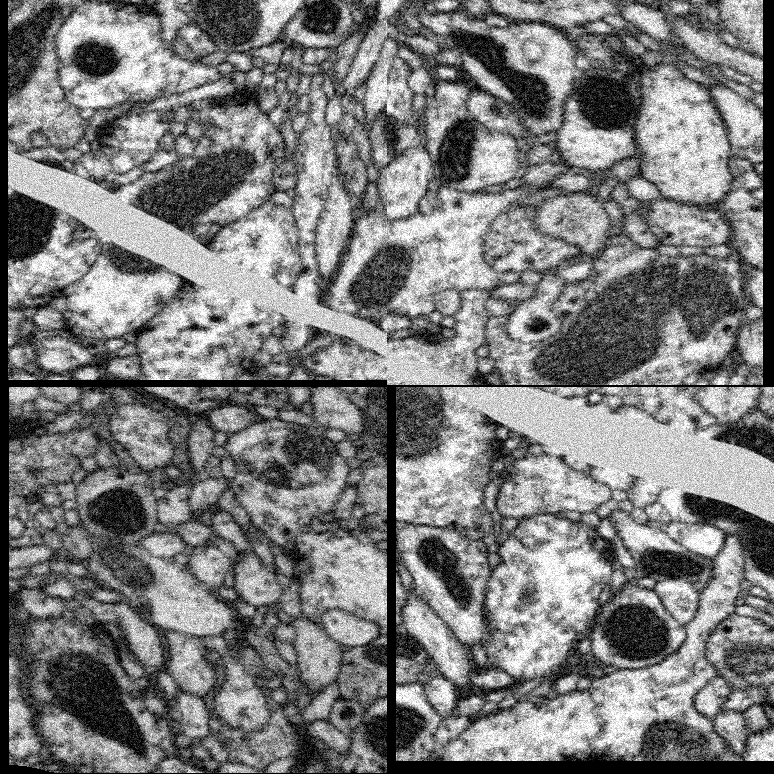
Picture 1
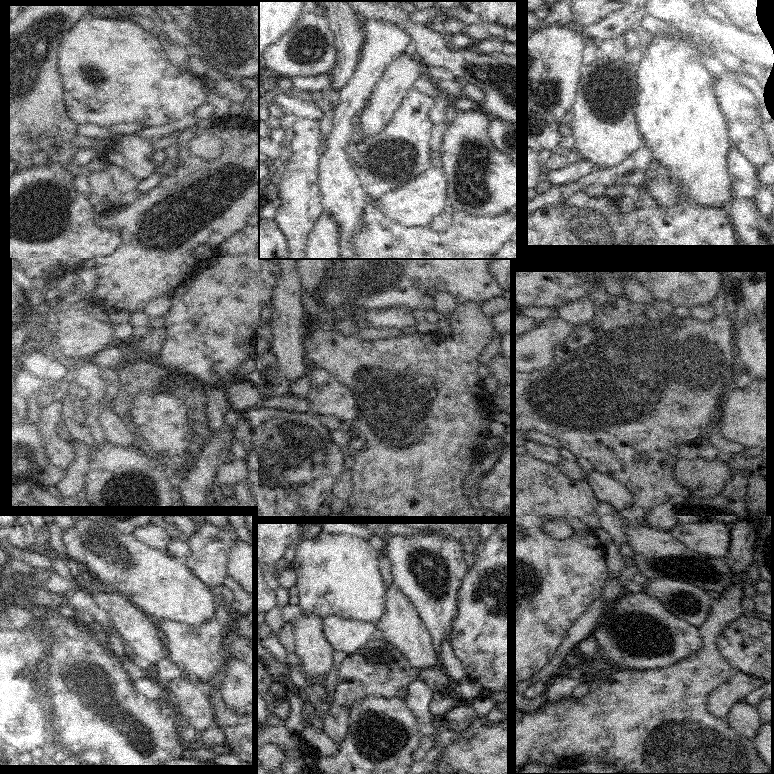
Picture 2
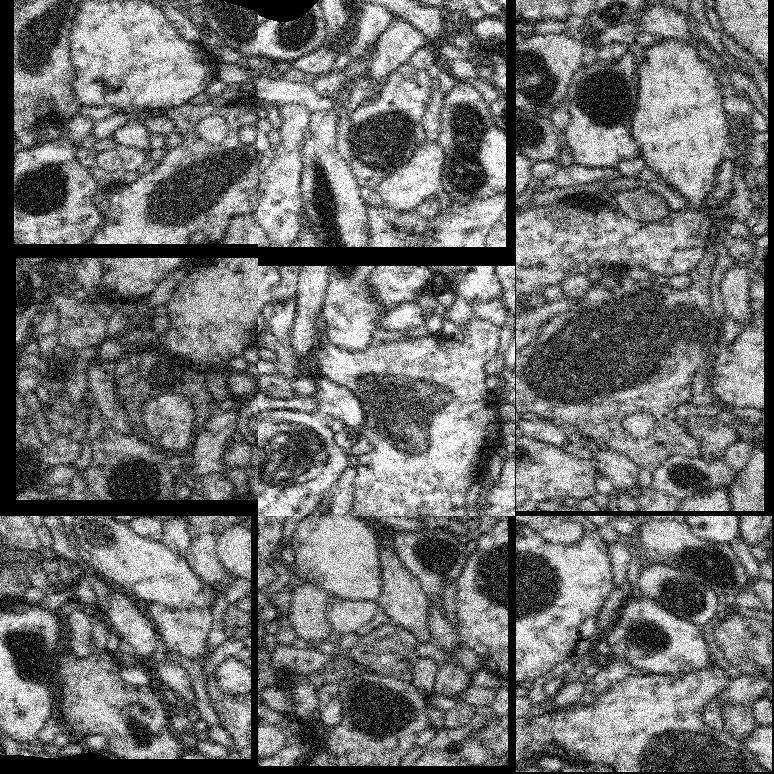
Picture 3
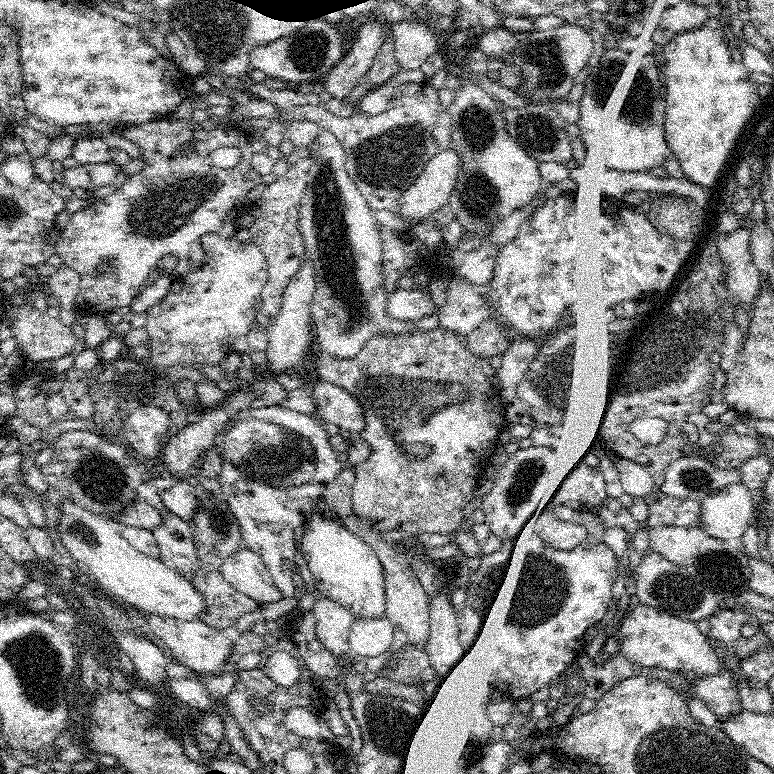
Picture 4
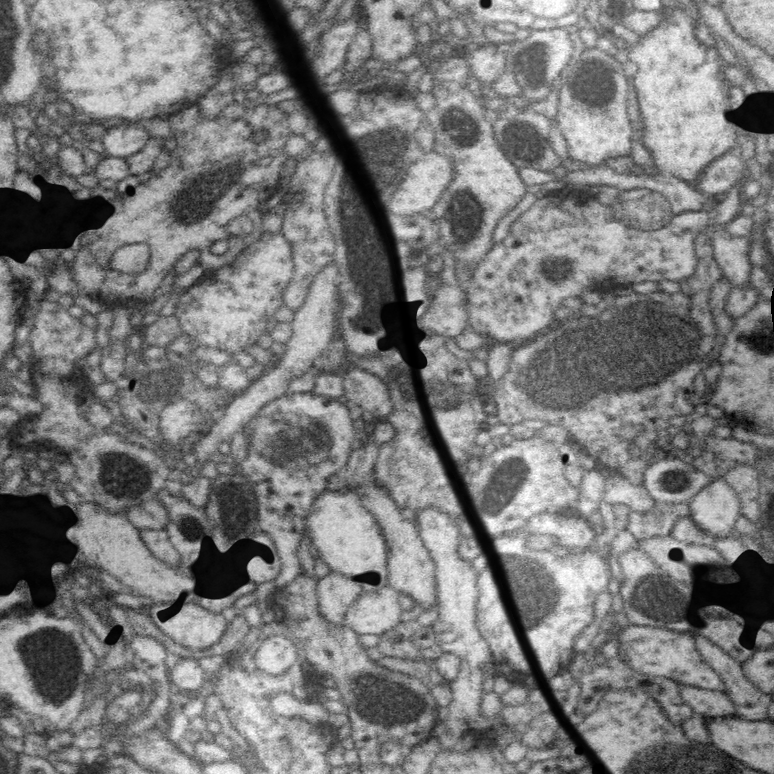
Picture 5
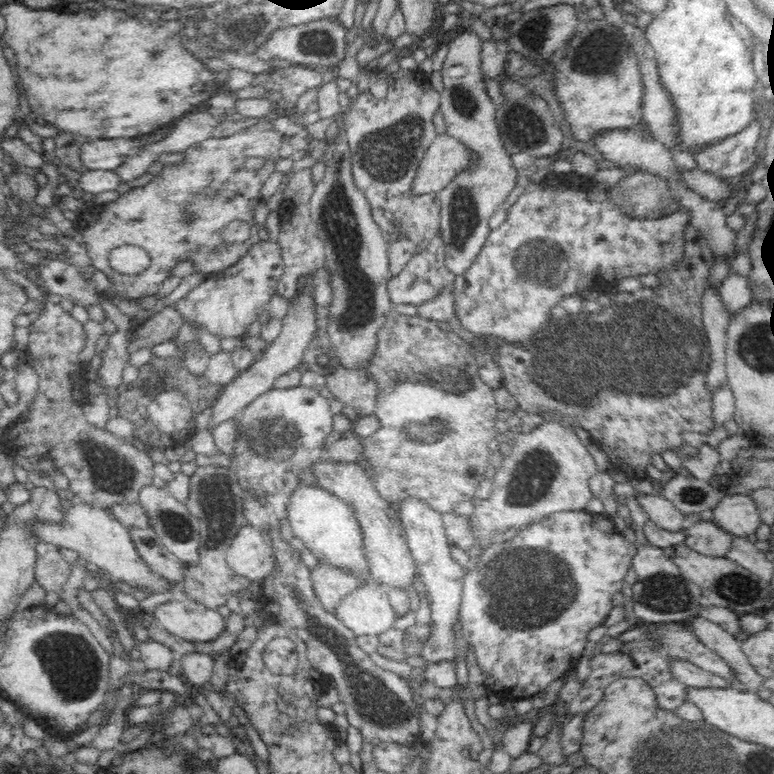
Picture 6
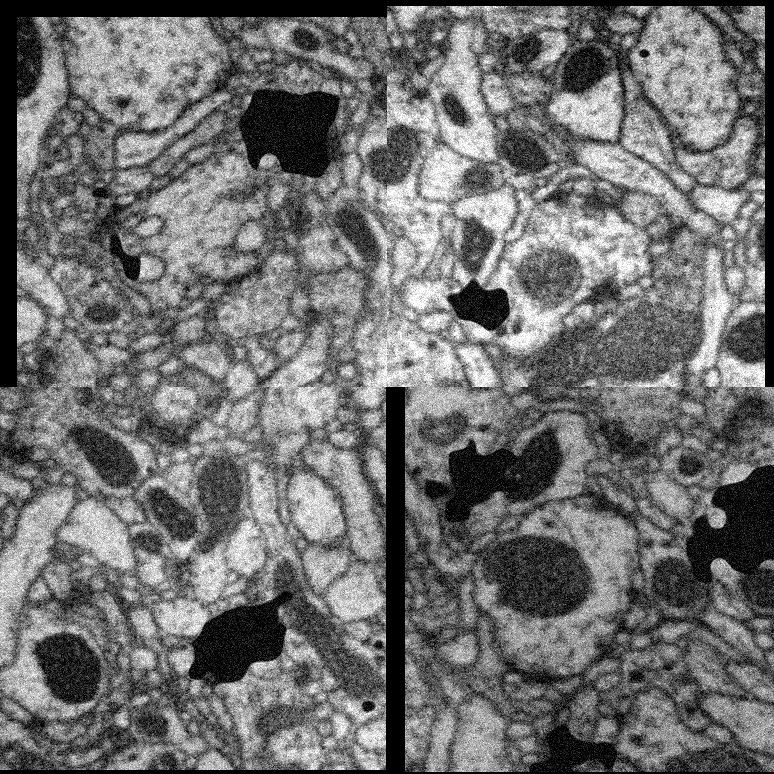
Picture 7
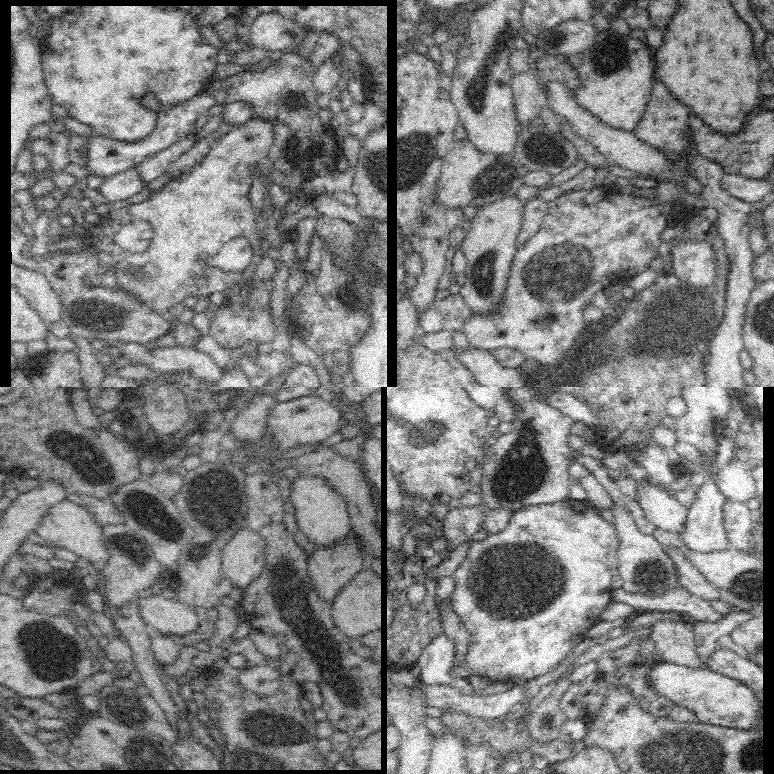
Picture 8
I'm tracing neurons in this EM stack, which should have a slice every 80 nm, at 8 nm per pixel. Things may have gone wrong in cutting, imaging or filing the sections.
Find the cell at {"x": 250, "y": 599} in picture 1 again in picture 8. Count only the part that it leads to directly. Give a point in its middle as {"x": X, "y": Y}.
{"x": 244, "y": 559}

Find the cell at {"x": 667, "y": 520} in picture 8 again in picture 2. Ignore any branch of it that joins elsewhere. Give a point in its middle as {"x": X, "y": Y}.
{"x": 607, "y": 490}

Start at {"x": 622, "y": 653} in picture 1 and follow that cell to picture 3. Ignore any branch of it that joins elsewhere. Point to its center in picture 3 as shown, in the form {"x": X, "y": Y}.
{"x": 651, "y": 639}

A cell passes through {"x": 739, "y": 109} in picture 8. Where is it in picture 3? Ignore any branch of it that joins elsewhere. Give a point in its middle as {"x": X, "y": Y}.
{"x": 680, "y": 131}

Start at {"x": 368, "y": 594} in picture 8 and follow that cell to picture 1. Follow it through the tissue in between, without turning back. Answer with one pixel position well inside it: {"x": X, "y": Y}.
{"x": 348, "y": 630}

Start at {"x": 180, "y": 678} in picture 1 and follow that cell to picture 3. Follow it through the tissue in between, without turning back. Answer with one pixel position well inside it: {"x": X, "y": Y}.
{"x": 187, "y": 633}

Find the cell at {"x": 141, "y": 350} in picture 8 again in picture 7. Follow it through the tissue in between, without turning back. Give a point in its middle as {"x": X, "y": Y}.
{"x": 208, "y": 356}

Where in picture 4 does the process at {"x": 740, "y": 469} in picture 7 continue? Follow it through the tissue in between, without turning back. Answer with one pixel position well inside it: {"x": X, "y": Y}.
{"x": 726, "y": 515}

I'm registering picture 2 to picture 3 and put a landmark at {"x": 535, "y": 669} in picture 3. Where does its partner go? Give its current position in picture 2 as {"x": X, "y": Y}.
{"x": 524, "y": 671}

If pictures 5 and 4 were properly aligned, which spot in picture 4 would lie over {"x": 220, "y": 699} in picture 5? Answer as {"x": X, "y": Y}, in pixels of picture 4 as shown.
{"x": 231, "y": 712}

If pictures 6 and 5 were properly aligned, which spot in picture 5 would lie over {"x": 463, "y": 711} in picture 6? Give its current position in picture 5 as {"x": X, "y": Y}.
{"x": 477, "y": 696}

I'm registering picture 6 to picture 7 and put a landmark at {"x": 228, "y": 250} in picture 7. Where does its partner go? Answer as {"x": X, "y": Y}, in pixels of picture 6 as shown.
{"x": 212, "y": 247}

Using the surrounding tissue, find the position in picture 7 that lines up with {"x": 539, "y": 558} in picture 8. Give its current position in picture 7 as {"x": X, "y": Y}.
{"x": 558, "y": 554}

